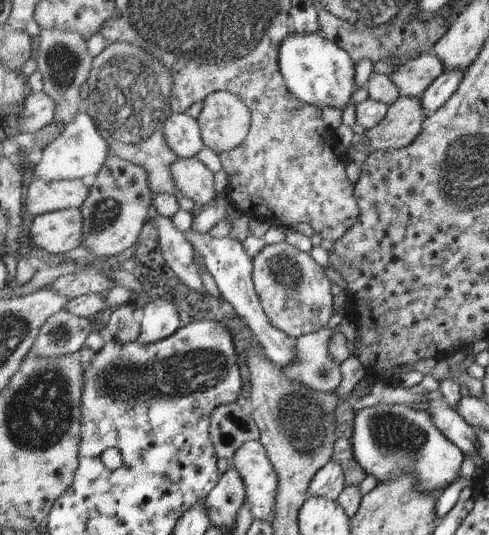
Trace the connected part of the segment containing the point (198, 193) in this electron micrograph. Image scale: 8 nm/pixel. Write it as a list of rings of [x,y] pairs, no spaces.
[[[196,156],[177,157],[177,161],[171,165],[171,177],[177,191],[197,205],[207,205],[217,198],[213,175]]]

